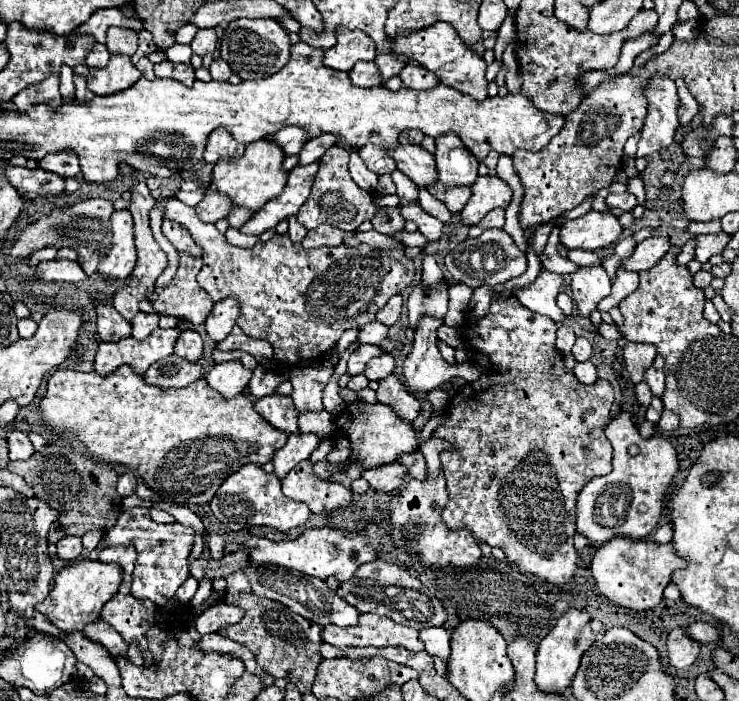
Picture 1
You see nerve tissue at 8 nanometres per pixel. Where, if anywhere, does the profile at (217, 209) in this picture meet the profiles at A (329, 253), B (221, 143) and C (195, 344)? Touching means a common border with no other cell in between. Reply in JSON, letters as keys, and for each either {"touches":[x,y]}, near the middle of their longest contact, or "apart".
{"A":{"touches":[200,218]},"B":"apart","C":"apart"}

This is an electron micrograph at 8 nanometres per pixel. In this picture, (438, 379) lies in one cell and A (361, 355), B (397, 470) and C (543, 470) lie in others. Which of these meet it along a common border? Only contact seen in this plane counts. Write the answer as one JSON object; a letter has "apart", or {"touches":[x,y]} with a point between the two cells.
{"A":"apart","B":"apart","C":{"touches":[477,369]}}

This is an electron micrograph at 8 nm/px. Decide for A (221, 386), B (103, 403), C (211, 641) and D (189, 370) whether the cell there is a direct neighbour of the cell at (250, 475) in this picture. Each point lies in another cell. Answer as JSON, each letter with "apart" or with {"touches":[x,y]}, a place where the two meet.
{"A":"apart","B":{"touches":[231,474]},"C":"apart","D":"apart"}

